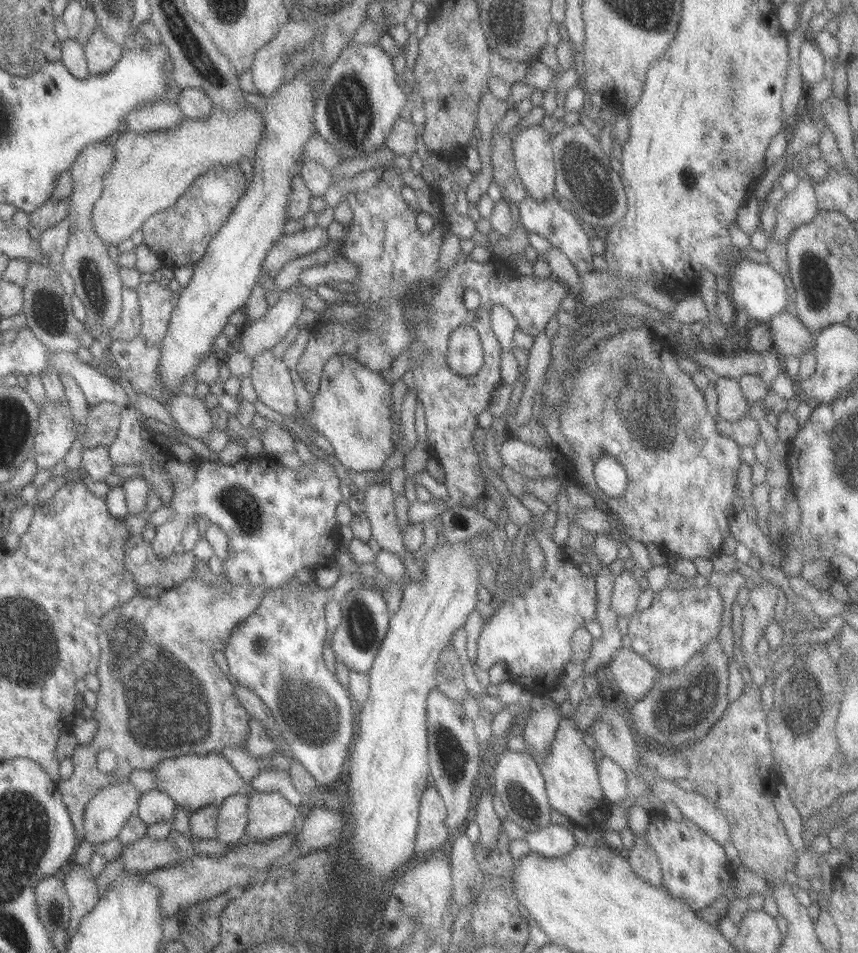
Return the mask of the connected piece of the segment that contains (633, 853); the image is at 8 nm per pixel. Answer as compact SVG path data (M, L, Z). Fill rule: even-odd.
M644 834L633 835L633 846L629 849L629 856L626 858L631 871L639 879L649 883L649 885L661 887L661 872L654 852L648 846Z

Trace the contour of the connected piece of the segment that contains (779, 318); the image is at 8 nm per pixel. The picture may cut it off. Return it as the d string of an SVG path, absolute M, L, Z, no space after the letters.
M781 311L765 322L768 328L772 349L781 358L797 357L804 353L806 348L813 348L812 334L803 326L794 313Z

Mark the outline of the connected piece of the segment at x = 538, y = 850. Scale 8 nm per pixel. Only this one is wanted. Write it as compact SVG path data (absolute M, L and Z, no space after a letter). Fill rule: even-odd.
M552 823L537 828L535 832L527 832L524 841L529 847L529 853L543 858L559 858L576 845L569 828Z

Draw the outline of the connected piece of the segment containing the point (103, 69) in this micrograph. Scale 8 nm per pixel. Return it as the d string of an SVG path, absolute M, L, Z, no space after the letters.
M96 26L84 42L82 50L88 75L101 75L106 74L119 61L123 49L108 41Z

